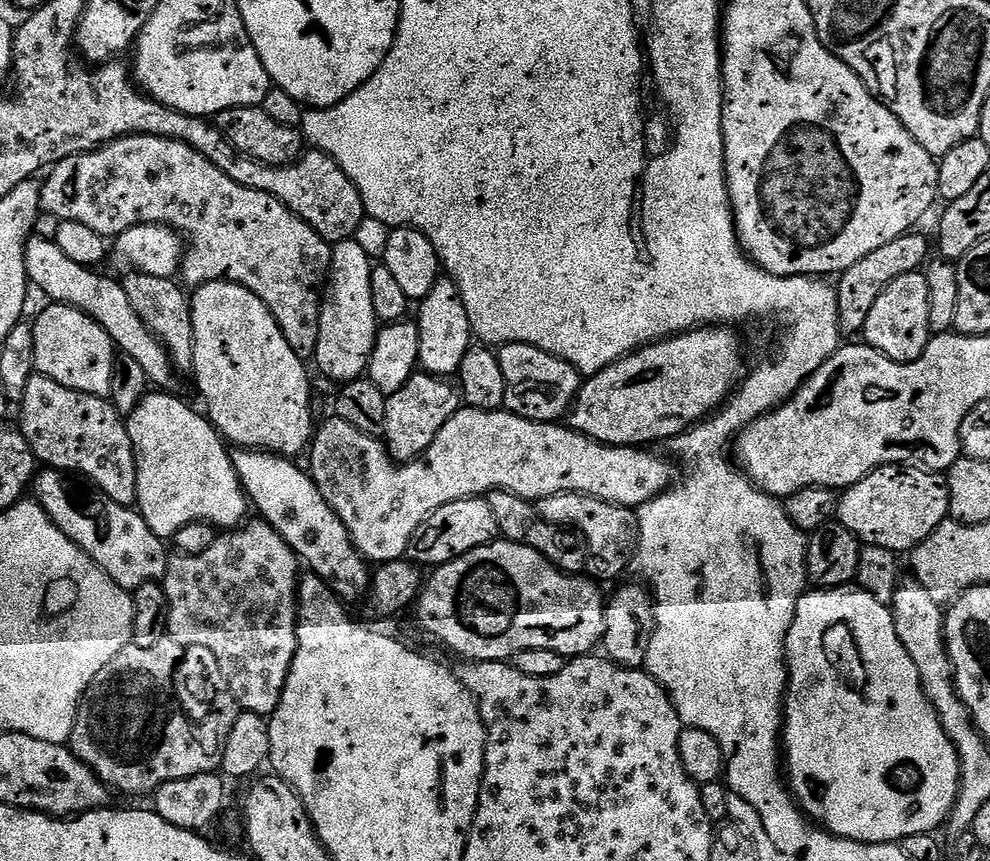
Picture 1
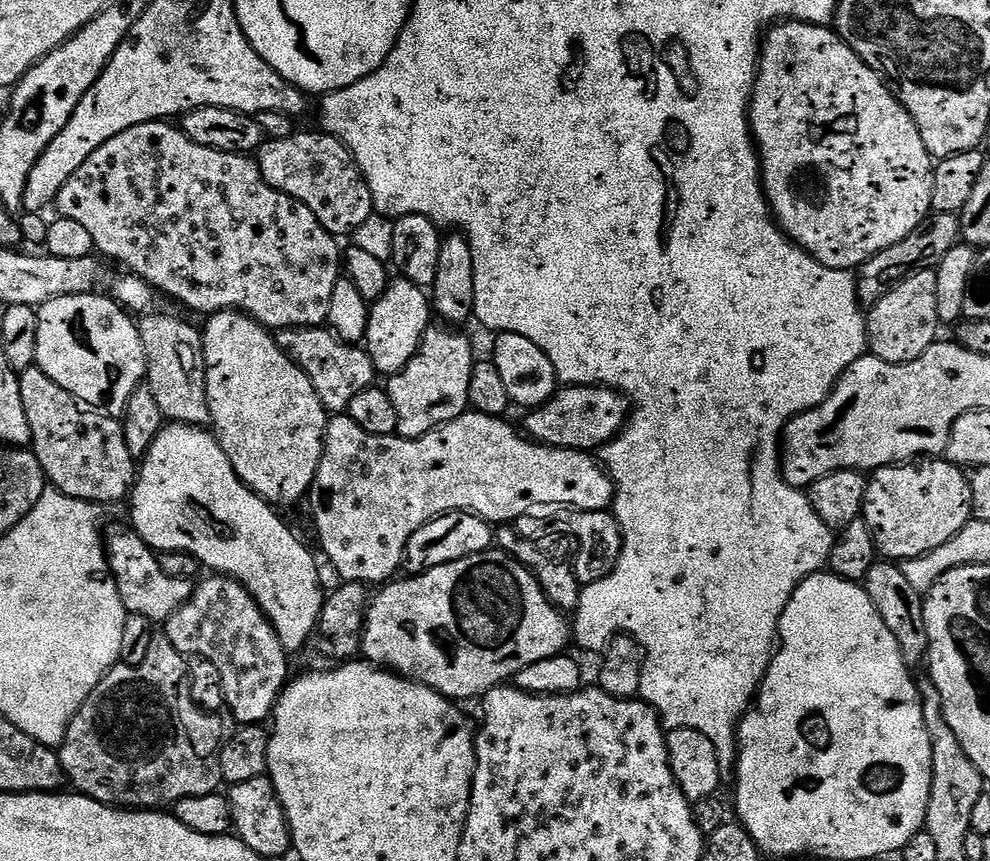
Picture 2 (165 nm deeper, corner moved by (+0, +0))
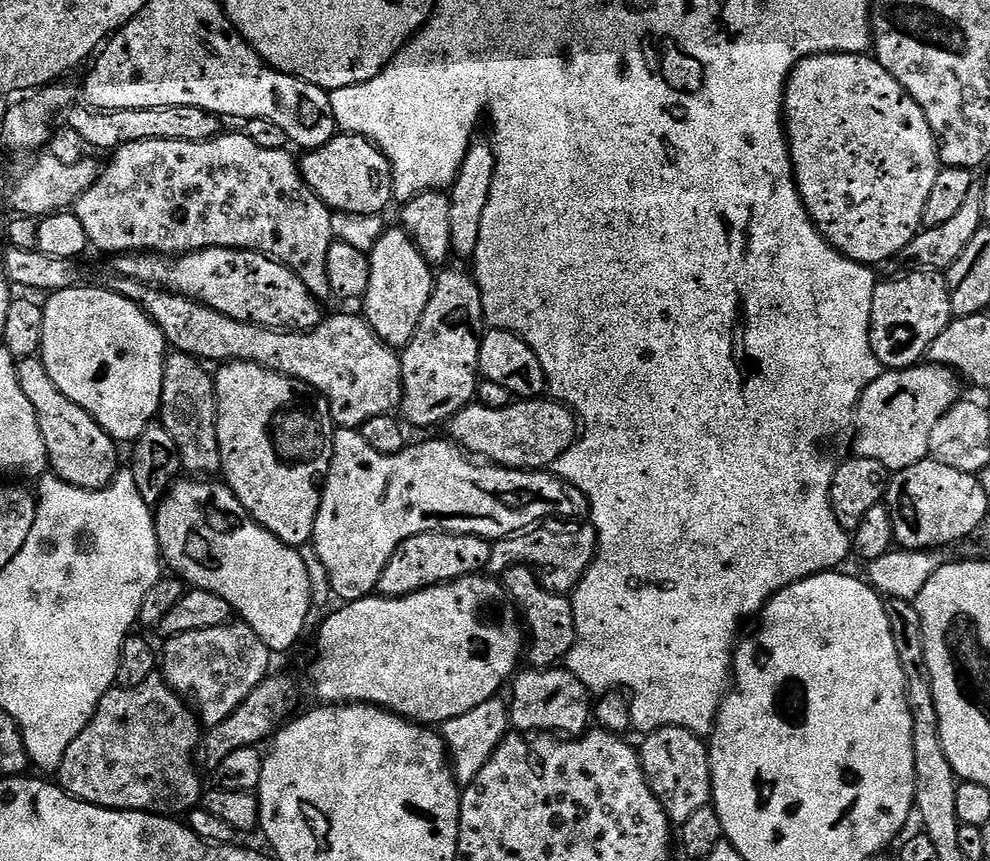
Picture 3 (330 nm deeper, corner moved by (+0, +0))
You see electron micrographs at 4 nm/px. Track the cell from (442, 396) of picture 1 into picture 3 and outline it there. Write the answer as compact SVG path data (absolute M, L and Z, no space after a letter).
M448 266L435 277L426 314L414 338L402 350L402 398L399 415L416 428L443 425L476 400L480 376L480 338L486 328L482 294L471 271Z

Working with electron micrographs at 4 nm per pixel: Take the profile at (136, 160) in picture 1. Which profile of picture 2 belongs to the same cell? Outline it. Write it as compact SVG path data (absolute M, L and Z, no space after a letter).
M153 122L139 124L130 130L122 130L110 142L98 146L82 166L62 186L54 208L60 216L79 222L94 238L94 249L101 257L109 256L120 264L125 264L127 271L134 276L140 276L147 284L156 289L157 293L169 296L180 304L185 304L192 312L226 312L235 310L252 317L269 330L281 328L319 328L327 325L330 314L330 294L334 294L334 286L342 279L342 248L337 237L331 236L324 227L310 214L302 202L290 199L284 192L274 190L262 178L260 165L251 155L239 152L219 152L206 146L198 146L179 127L171 128L168 122Z

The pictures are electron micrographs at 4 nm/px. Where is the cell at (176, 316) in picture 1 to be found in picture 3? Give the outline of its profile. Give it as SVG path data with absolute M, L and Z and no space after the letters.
M173 351L164 361L164 373L162 374L162 398L160 399L160 410L158 413L159 423L174 438L174 446L178 446L180 451L180 463L183 471L188 474L195 474L200 478L212 478L221 471L220 467L220 447L218 446L218 406L216 405L216 386L214 376L211 371L207 372L205 365L197 360L195 356L188 356L185 352Z

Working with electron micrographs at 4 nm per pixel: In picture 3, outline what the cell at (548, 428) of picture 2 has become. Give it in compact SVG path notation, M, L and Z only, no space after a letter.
M537 398L534 400L517 399L507 404L502 410L494 410L473 402L463 408L457 416L447 421L447 435L457 448L463 448L465 453L479 458L481 461L498 464L501 468L523 468L525 470L547 469L555 460L562 458L566 450L575 442L578 435L578 421L576 413L567 404L551 398Z

